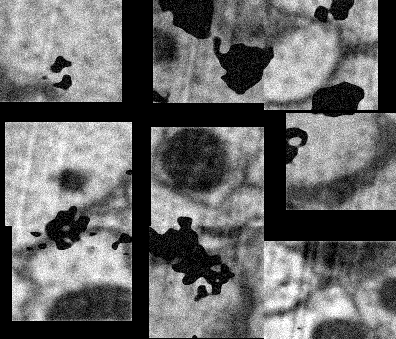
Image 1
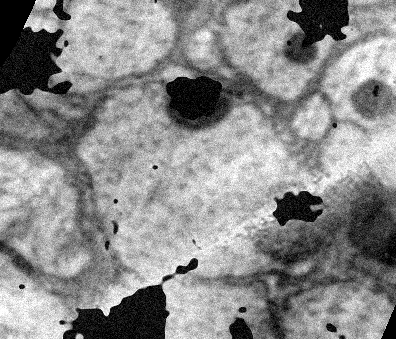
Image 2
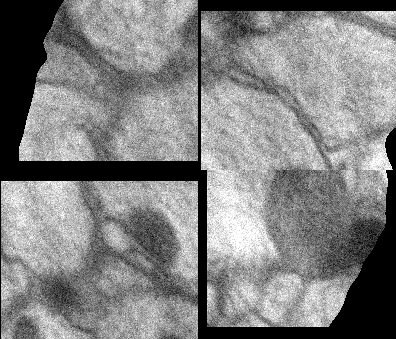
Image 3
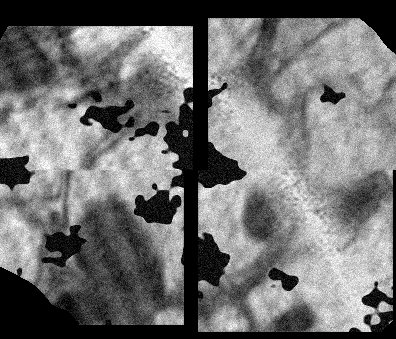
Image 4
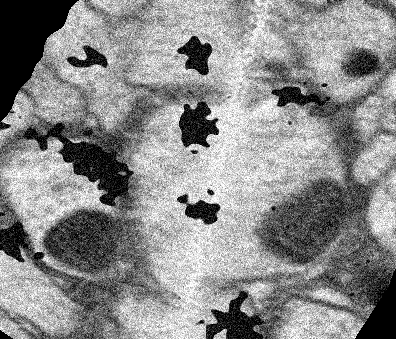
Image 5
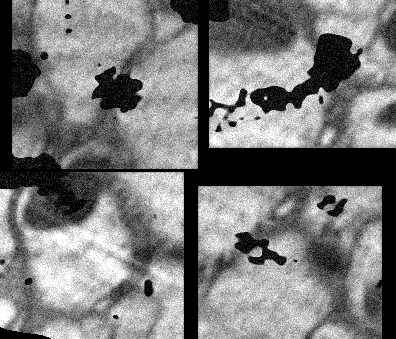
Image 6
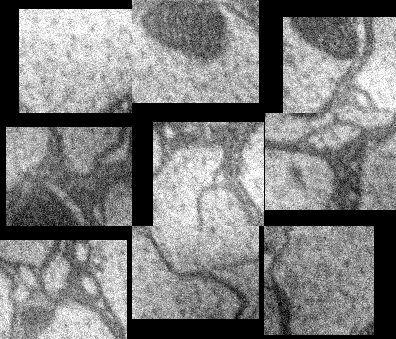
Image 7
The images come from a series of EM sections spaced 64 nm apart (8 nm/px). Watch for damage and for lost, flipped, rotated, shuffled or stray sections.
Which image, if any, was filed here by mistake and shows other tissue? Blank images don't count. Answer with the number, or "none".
1

